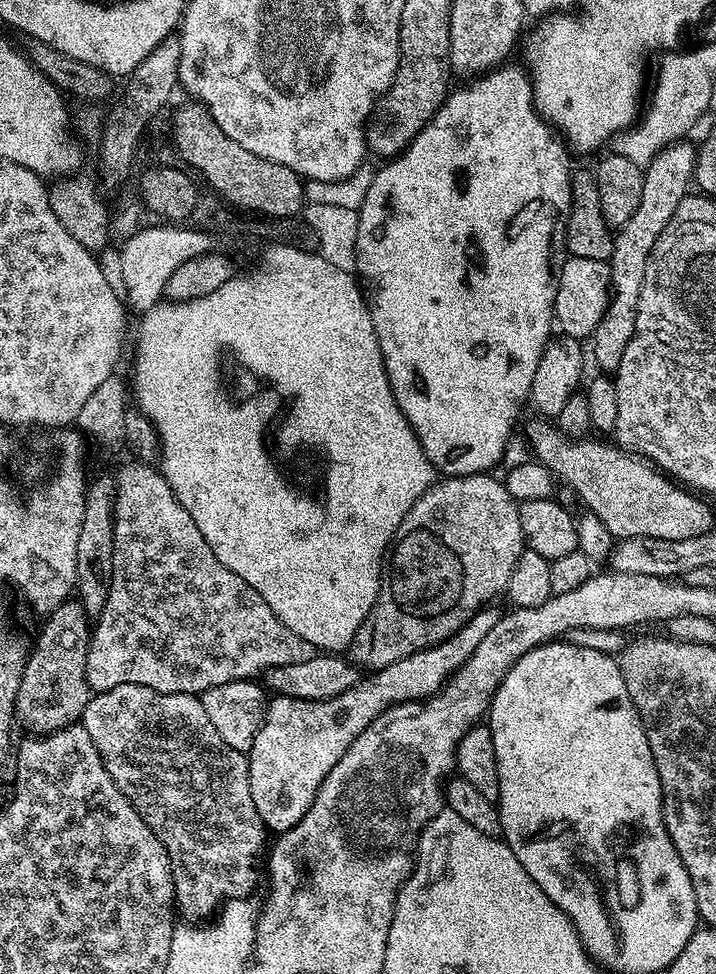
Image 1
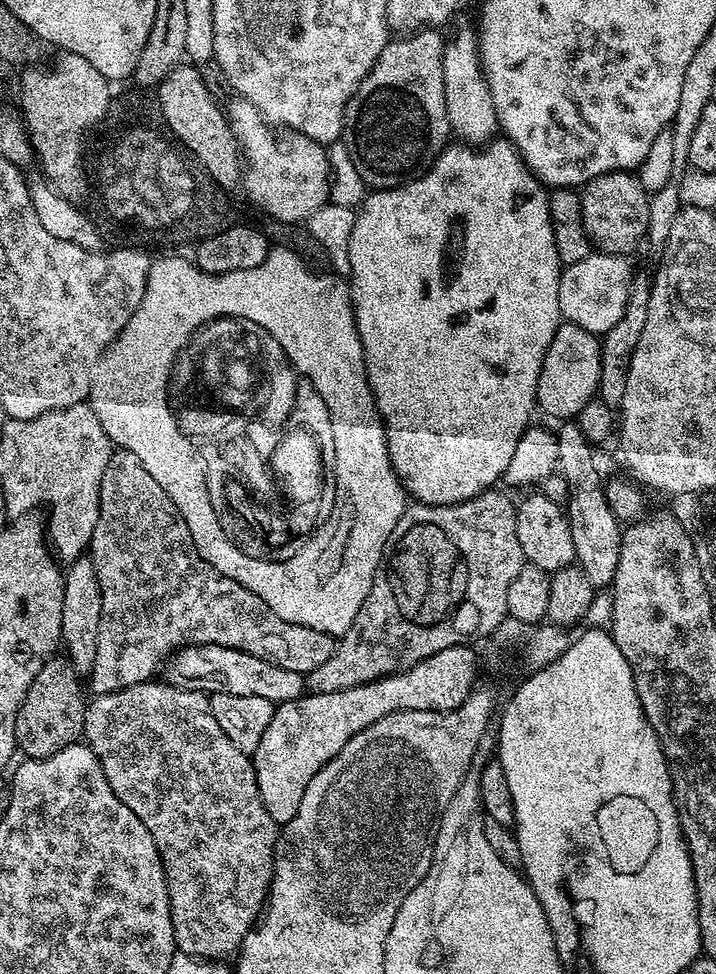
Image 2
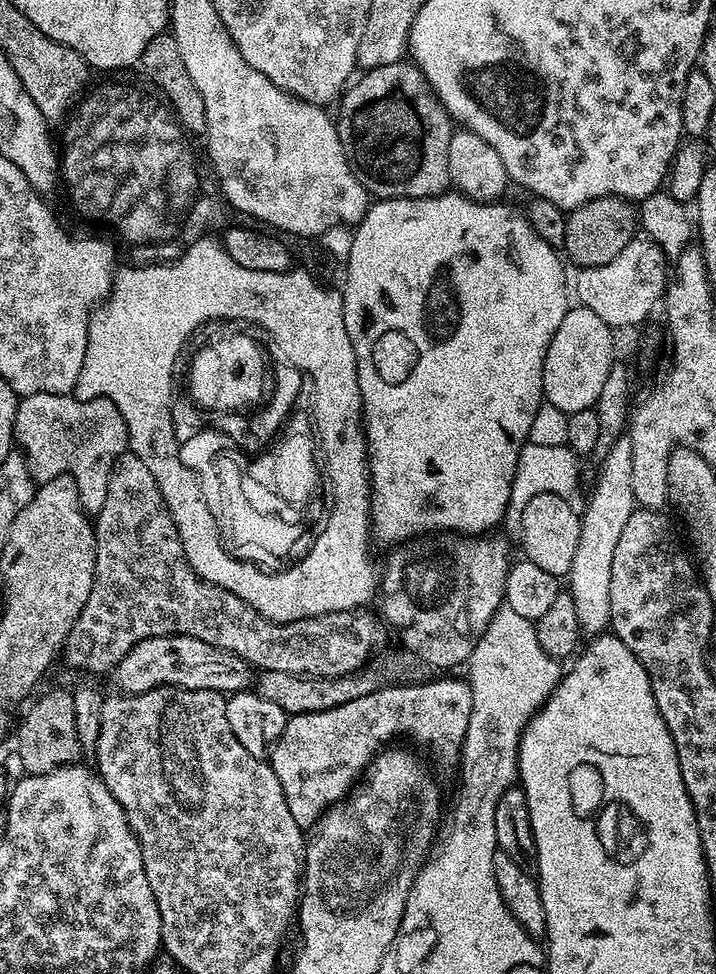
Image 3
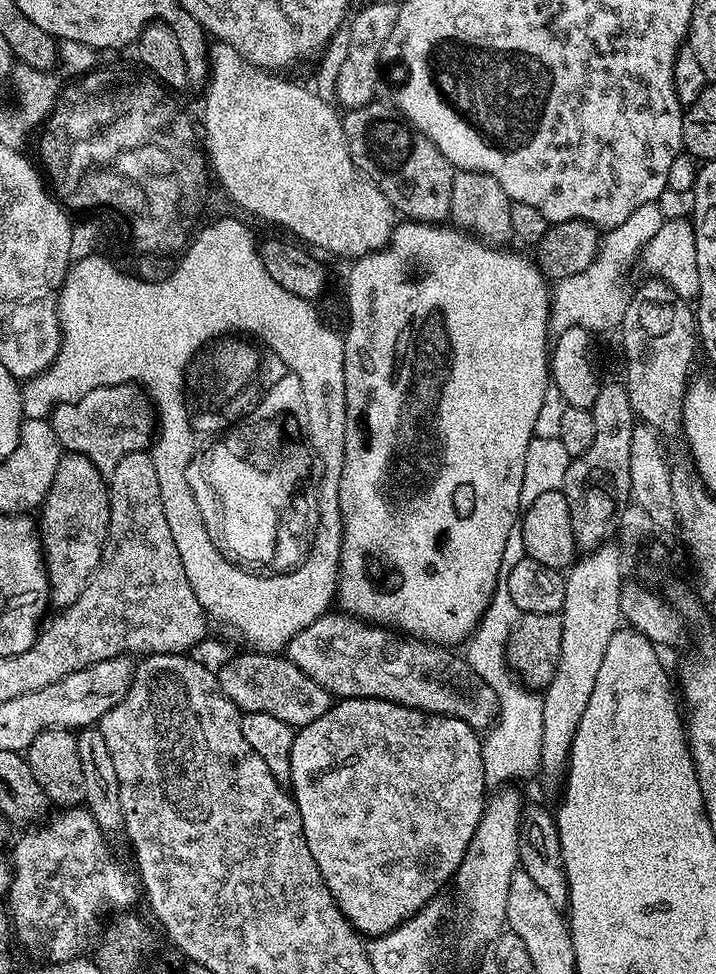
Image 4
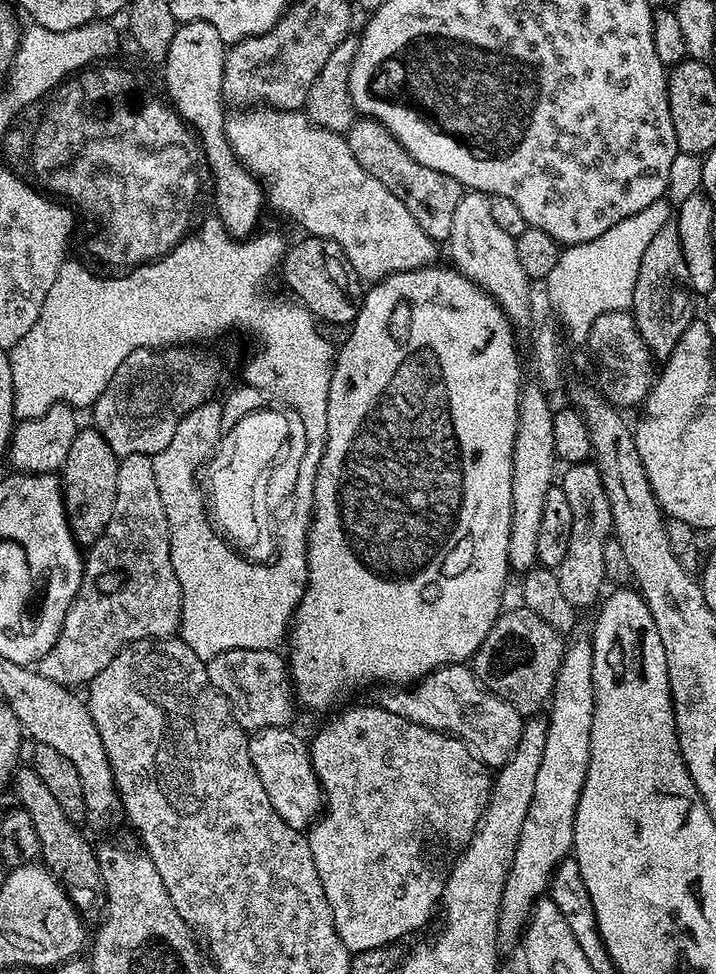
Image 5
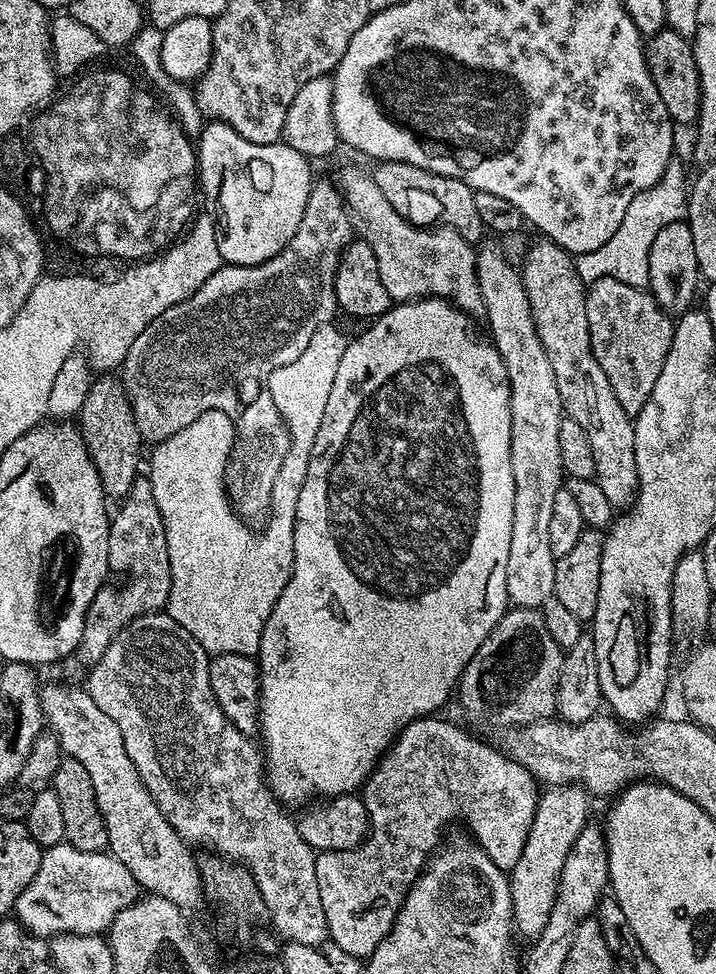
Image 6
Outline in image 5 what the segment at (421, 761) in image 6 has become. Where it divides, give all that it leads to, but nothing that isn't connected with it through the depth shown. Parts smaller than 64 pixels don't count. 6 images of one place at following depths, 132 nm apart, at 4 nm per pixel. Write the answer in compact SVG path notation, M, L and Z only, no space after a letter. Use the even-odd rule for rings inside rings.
M379 706L346 709L341 716L334 717L329 724L324 724L317 730L316 737L311 737L310 751L316 777L319 778L320 786L324 790L326 811L311 825L307 833L308 845L310 854L314 854L314 866L318 866L318 878L322 878L322 890L326 894L326 902L330 902L330 914L334 914L334 926L338 938L342 938L344 945L353 954L362 950L395 945L400 942L396 940L418 931L431 918L432 911L435 908L437 910L452 867L459 859L460 853L468 847L488 808L493 777L485 764L480 761L480 757L457 736L449 736L446 732L418 726L418 722L398 718L398 714L390 714L390 710Z

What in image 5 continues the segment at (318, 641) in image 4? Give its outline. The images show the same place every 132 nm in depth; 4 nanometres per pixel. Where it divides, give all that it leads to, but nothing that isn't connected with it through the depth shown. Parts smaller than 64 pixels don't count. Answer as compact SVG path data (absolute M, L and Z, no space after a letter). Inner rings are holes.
M467 663L447 664L411 686L392 686L381 692L384 693L378 700L379 707L390 710L390 714L398 714L398 718L418 722L418 726L457 736L492 770L499 770L507 763L522 738L525 717L514 706L489 692Z

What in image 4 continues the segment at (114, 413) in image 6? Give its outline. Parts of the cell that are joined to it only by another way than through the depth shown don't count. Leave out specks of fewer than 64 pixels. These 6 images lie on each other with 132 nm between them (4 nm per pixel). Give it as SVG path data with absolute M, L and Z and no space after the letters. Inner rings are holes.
M64 452L58 462L58 470L54 470L54 482L50 482L50 490L38 509L40 549L44 551L44 569L48 571L48 594L51 603L57 604L57 609L69 608L82 594L82 590L86 590L89 578L100 565L109 522L110 502L105 476L98 466L94 466L94 462L90 462L90 458L77 452Z

